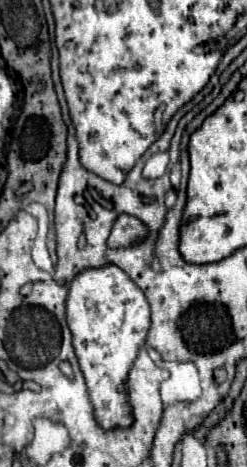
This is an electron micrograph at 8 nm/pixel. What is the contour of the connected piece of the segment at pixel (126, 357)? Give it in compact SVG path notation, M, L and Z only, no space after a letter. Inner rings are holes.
M115 266L85 270L69 284L67 324L99 424L103 428L129 426L131 408L125 396L127 372L149 330L149 304L143 292Z

